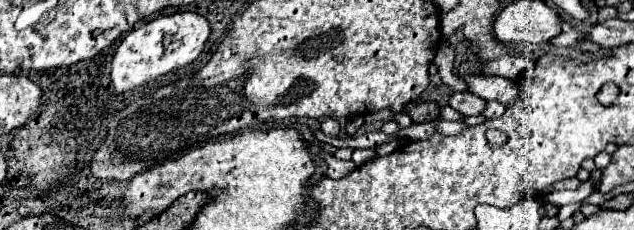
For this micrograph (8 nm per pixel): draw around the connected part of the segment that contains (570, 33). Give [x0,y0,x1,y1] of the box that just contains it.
[551,23,579,47]

